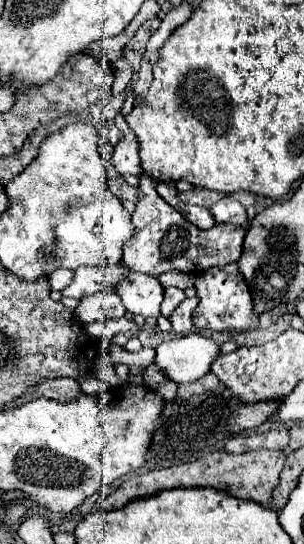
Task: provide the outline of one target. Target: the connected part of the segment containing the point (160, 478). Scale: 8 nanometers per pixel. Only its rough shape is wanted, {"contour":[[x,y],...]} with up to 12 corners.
{"contour":[[211,452],[127,478],[97,510],[161,490],[215,488],[271,506],[285,454]]}

